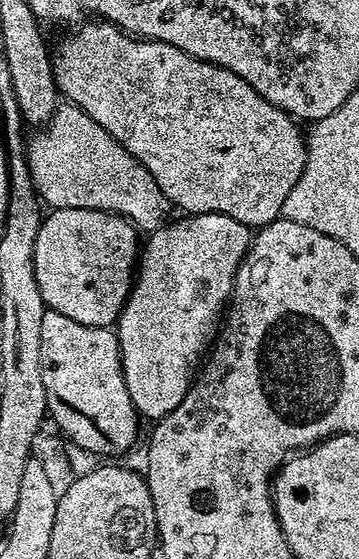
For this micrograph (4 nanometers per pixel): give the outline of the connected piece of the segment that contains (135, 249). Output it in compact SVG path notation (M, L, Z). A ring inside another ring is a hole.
M56 208L43 219L36 234L34 273L47 309L64 314L64 318L72 318L72 322L80 322L84 326L110 328L117 321L122 307L126 305L126 300L130 296L139 260L139 229L117 212L87 208Z

